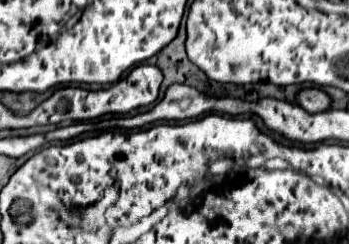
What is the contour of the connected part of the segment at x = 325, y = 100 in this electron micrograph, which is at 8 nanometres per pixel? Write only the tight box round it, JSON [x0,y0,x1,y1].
[295,87,331,113]

